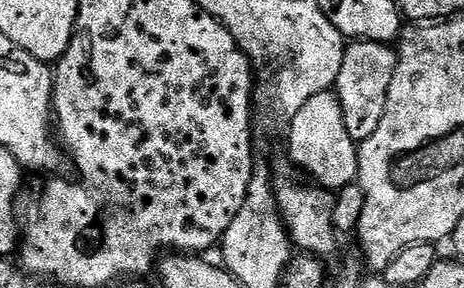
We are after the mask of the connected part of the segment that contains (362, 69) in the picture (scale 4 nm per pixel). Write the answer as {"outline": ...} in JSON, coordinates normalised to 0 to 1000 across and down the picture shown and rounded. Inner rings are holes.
{"outline":[[[793,139],[748,153],[744,201],[735,215],[735,257],[726,257],[718,316],[735,354],[735,396],[744,396],[744,451],[752,451],[752,479],[769,493],[787,490],[804,465],[804,451],[813,451],[813,438],[821,438],[821,396],[830,396],[830,354],[858,212],[860,184],[841,153]]]}

